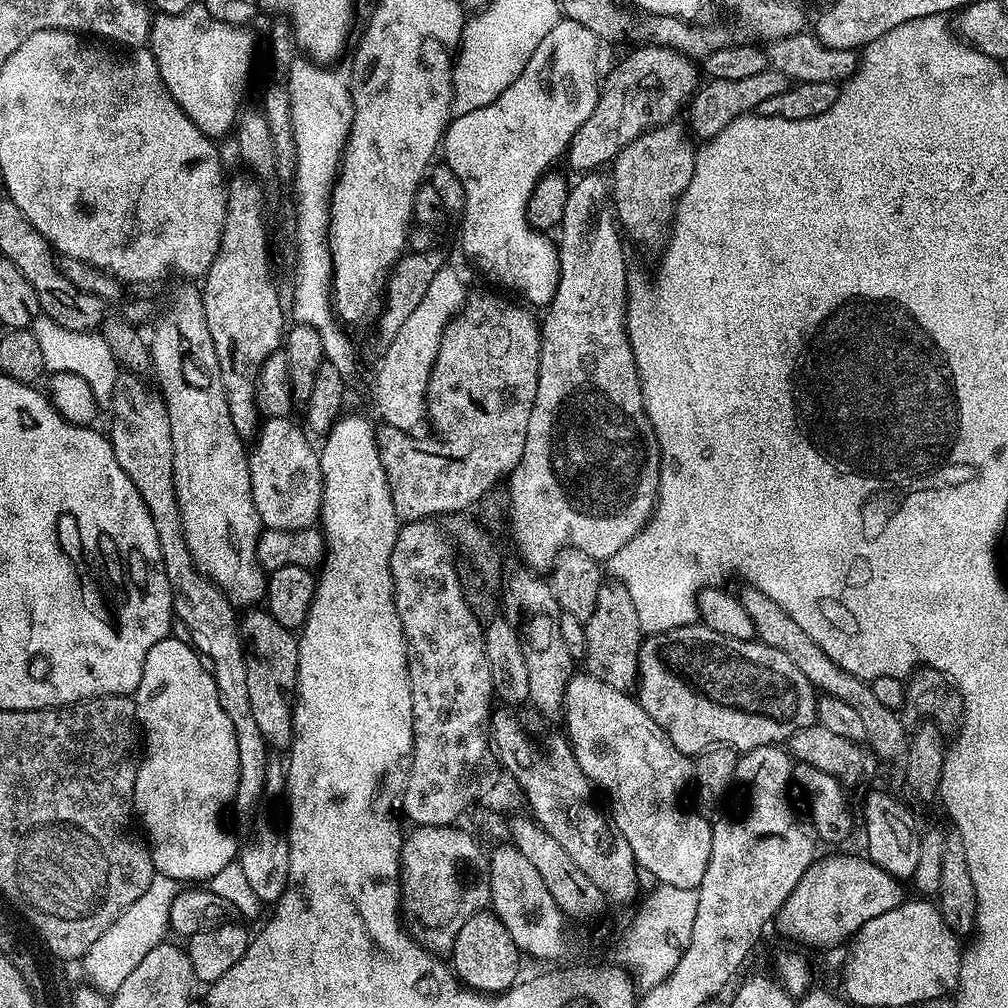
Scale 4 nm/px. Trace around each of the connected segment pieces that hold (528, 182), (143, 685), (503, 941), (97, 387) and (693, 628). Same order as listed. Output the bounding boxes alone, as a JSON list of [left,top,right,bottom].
[[442,19,602,309],[134,635,238,882],[450,910,522,994],[31,314,118,402],[636,622,818,758]]

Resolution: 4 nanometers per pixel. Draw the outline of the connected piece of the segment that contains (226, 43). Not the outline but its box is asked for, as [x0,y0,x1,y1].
[150,3,256,138]

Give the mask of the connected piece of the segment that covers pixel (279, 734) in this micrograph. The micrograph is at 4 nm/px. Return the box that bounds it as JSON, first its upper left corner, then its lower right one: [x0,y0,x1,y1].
[238,610,300,750]

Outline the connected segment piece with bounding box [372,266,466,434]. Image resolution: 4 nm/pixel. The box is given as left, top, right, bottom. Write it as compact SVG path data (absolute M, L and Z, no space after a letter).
M445 266L434 274L434 282L426 286L422 302L414 306L410 318L402 322L402 330L394 334L394 342L383 349L384 357L376 368L376 381L372 392L376 395L376 408L385 425L397 428L409 434L417 431L416 427L426 420L426 397L428 379L438 354L438 346L449 320L453 320L464 306L466 291L460 276L451 266Z

